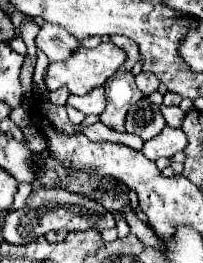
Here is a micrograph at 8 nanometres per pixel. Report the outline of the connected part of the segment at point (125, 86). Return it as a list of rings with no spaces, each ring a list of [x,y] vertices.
[[[130,71],[116,73],[112,79],[108,79],[104,87],[108,103],[106,111],[100,115],[100,121],[114,131],[124,131],[124,119],[128,107],[142,97],[142,93],[134,85],[134,75]]]

